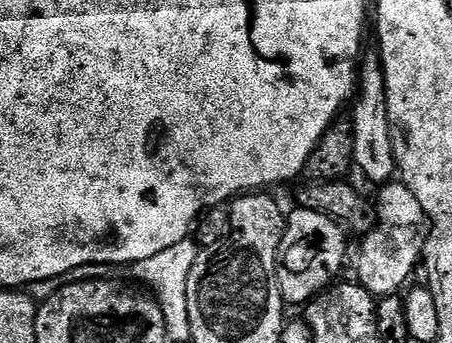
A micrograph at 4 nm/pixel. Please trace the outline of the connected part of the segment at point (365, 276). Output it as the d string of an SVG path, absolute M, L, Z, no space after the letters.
M390 180L380 187L381 195L375 198L375 225L370 234L364 235L361 246L361 255L357 258L356 281L364 286L374 296L393 296L397 290L413 274L413 269L418 269L423 258L425 239L427 237L427 219L423 208L404 181Z

